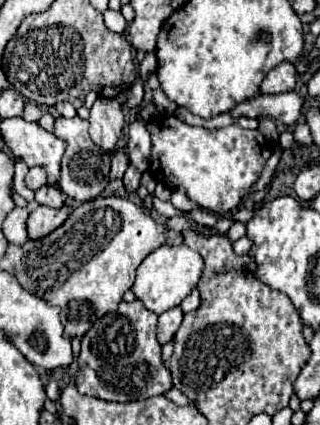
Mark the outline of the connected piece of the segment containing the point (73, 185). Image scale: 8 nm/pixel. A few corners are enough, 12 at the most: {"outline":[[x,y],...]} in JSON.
{"outline":[[59,117],[67,141],[57,187],[81,203],[109,185],[111,153],[91,141],[89,121]]}

